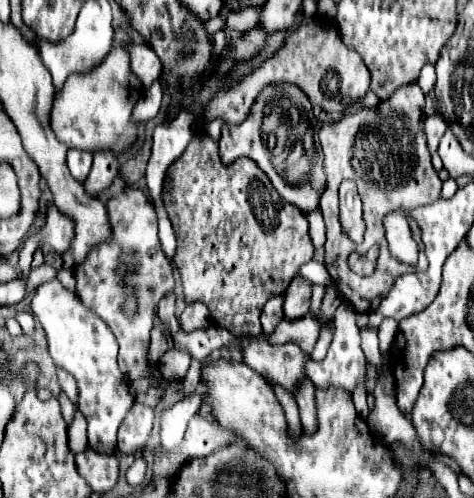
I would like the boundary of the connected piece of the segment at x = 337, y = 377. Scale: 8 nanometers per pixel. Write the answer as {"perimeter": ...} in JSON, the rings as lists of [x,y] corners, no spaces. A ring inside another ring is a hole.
{"perimeter":[[[343,301],[337,307],[333,319],[335,319],[335,333],[333,333],[329,353],[327,353],[327,357],[323,361],[309,361],[307,363],[307,377],[321,389],[337,387],[337,389],[343,389],[349,395],[353,395],[357,385],[363,385],[367,381],[367,359],[365,359],[365,355],[361,351],[359,327],[355,323],[357,311],[351,309],[351,305],[347,305],[347,301]]]}

